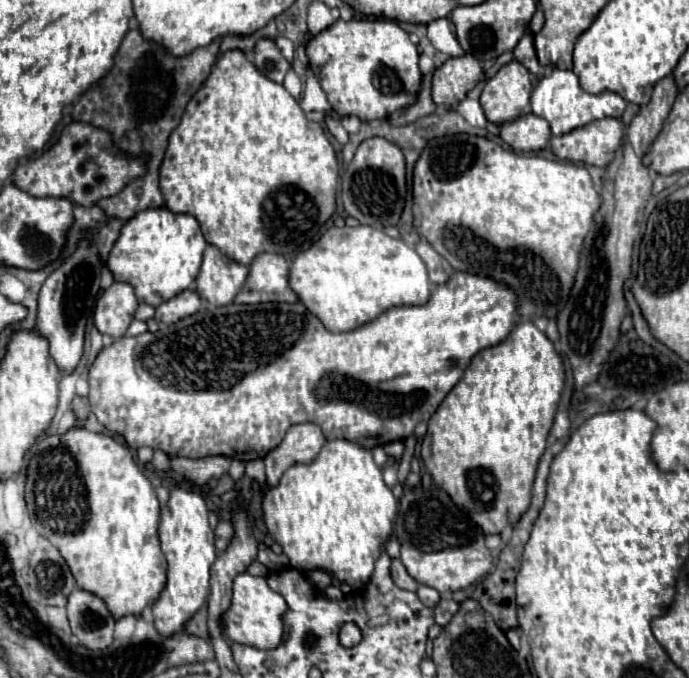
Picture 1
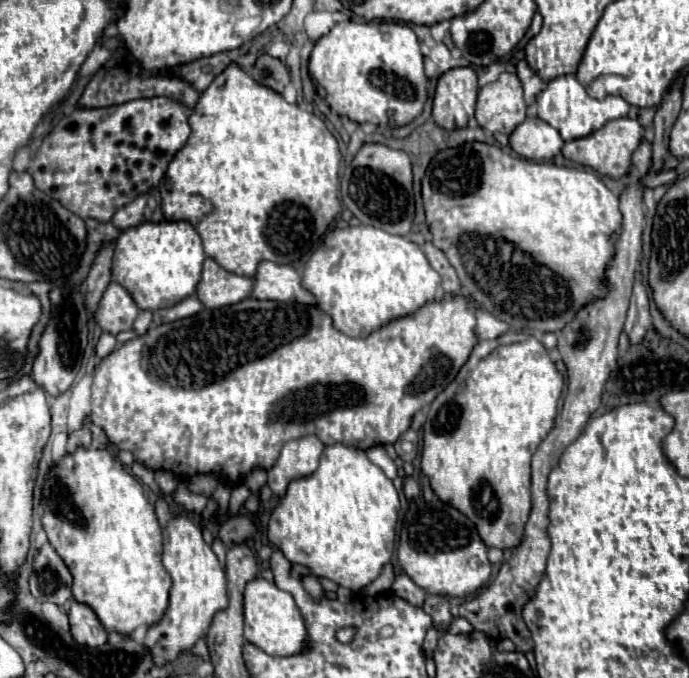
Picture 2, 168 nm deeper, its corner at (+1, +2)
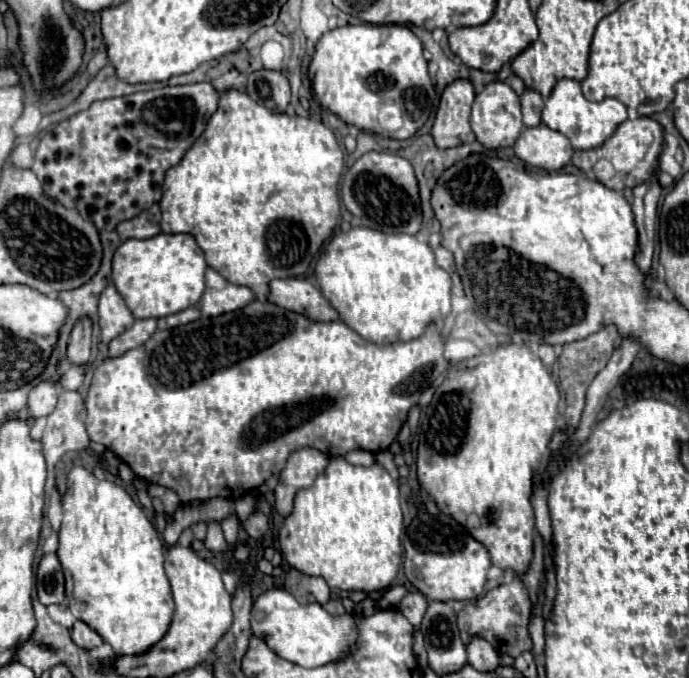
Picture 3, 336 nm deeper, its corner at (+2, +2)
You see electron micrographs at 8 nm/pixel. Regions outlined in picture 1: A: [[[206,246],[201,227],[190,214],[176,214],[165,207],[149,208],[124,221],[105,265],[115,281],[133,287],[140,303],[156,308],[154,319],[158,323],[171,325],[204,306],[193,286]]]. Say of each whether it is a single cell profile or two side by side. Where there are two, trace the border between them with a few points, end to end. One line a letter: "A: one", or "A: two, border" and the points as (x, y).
A: two, border (193, 287), (177, 293), (155, 307)

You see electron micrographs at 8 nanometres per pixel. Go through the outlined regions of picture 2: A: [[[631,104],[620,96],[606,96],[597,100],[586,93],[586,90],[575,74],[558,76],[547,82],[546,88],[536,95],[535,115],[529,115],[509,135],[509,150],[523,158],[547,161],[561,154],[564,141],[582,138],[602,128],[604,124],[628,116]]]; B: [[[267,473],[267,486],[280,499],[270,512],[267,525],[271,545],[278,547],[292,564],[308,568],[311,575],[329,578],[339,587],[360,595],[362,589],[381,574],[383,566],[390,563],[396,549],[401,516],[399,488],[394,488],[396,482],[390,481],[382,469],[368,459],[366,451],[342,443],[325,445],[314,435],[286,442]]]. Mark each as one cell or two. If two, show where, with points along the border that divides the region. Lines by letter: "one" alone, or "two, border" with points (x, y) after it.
A: two, border (534, 115), (549, 123), (565, 140)
B: two, border (325, 445), (315, 469), (304, 477), (293, 479), (287, 485), (285, 492), (279, 497)

